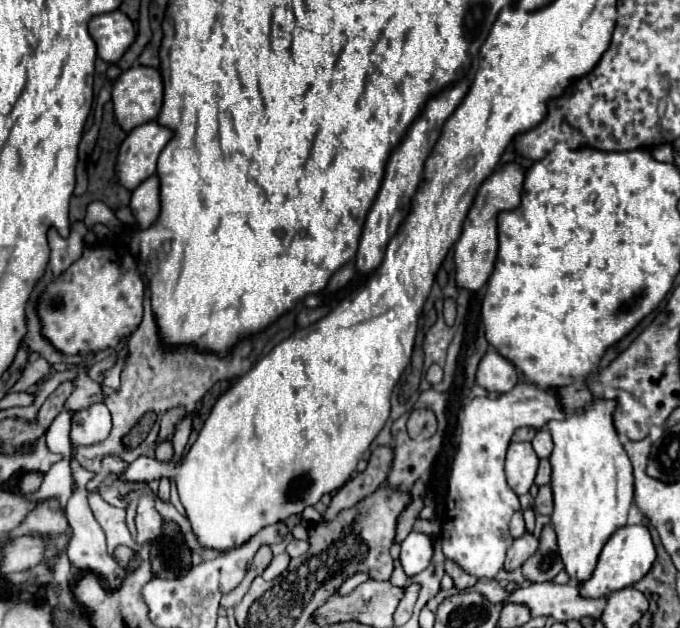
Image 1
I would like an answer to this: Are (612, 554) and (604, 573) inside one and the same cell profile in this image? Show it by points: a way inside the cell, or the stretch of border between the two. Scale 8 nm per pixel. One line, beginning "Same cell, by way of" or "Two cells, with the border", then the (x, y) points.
Same cell, by way of (605, 562)

